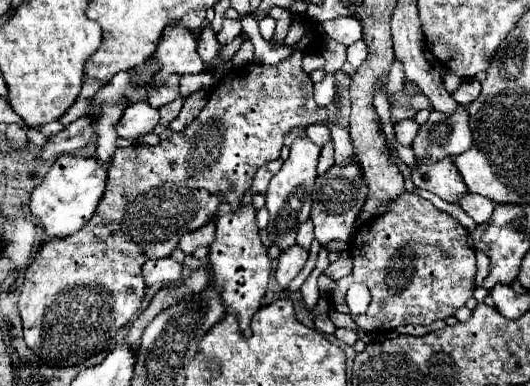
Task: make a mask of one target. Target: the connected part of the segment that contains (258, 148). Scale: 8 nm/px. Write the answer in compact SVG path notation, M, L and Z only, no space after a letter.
M303 16L301 22L307 26L307 34L297 42L289 58L281 60L275 66L251 62L247 66L233 68L229 74L217 80L217 84L211 88L209 102L183 132L173 132L157 146L139 144L137 150L133 146L117 148L109 166L103 198L93 218L69 238L49 240L41 246L35 260L25 272L18 308L23 318L25 344L35 350L35 354L39 354L43 362L47 362L49 366L67 368L77 366L103 352L109 344L107 334L115 338L117 332L127 322L131 322L135 312L141 308L141 300L145 296L141 266L149 258L169 256L183 234L199 230L209 220L215 220L217 208L221 204L227 202L233 210L237 210L241 206L243 194L251 186L255 172L263 164L279 158L287 132L291 132L293 128L331 124L337 120L337 102L319 106L313 98L311 76L301 68L301 60L305 54L321 50L317 24L307 16Z

